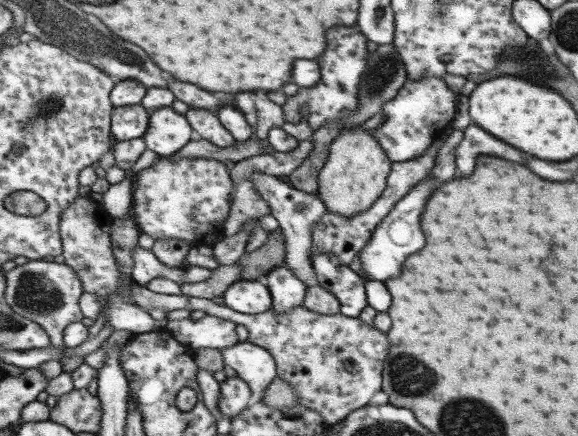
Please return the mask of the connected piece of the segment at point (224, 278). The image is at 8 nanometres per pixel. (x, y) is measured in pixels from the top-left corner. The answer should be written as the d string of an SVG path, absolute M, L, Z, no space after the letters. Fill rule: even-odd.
M231 264L230 266L220 265L213 269L213 275L204 282L183 283L182 295L212 299L216 296L224 296L225 292L232 286L232 283L242 280L241 264Z

